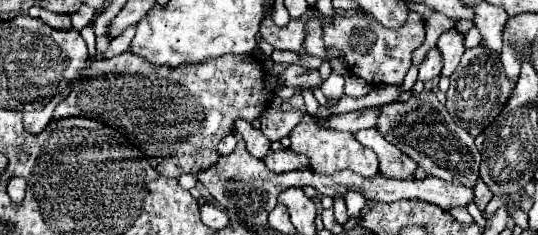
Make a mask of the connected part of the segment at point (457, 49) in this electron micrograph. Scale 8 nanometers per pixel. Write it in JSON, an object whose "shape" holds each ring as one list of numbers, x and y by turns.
{"shape":[[454,28,446,30,440,38,438,38,438,48,442,52,442,58,444,58,444,68,442,68,442,76,450,76,462,54,464,54,464,44,462,44,462,34,458,34]]}

